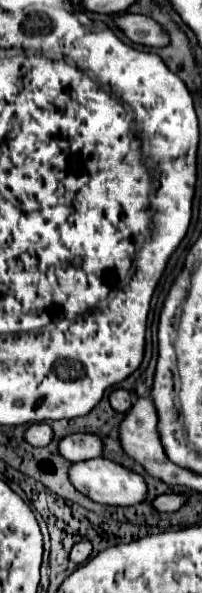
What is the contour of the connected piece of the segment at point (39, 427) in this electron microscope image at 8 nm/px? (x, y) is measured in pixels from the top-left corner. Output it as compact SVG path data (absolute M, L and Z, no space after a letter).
M32 424L26 432L24 432L24 440L30 446L48 446L52 442L52 428L48 424Z

